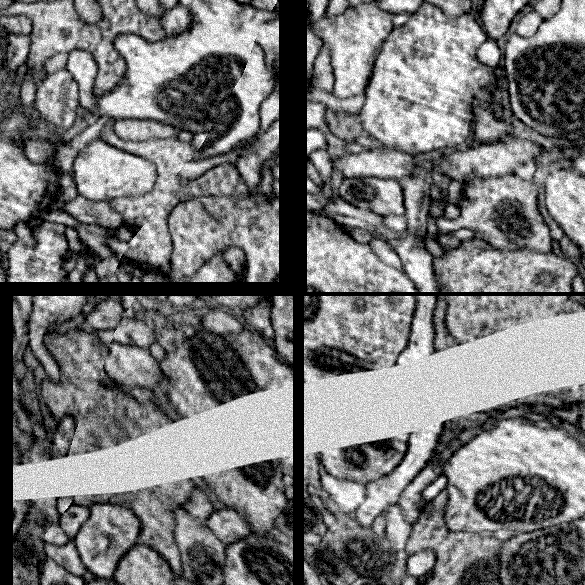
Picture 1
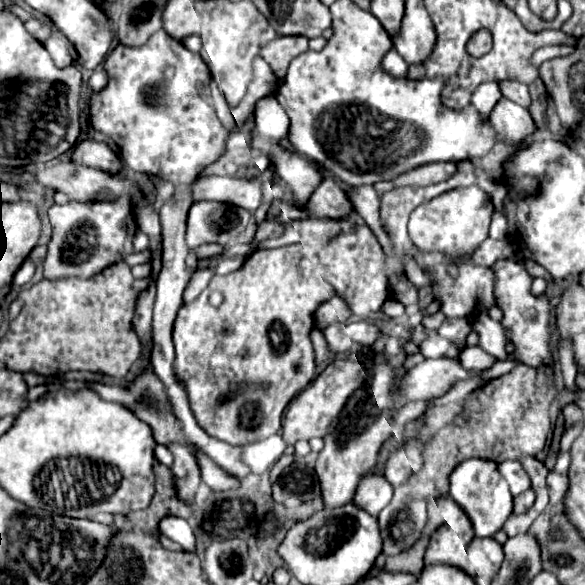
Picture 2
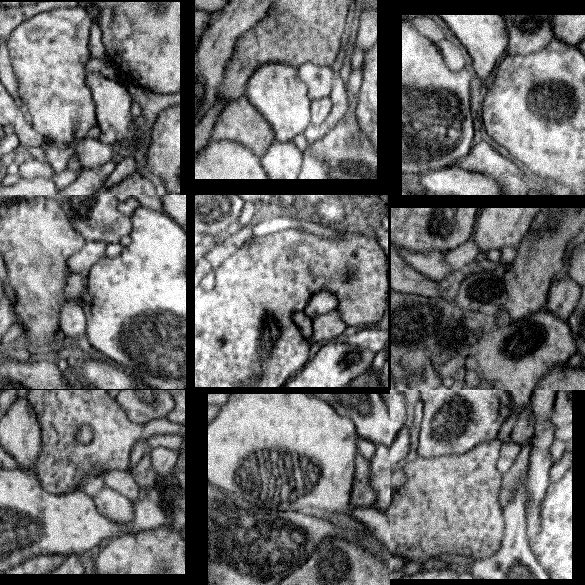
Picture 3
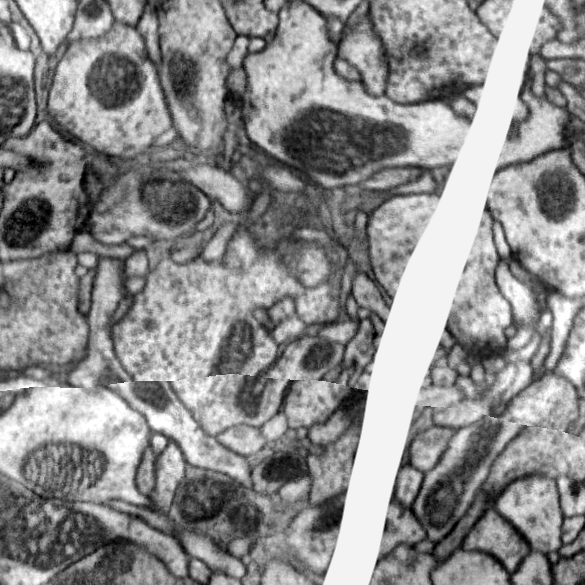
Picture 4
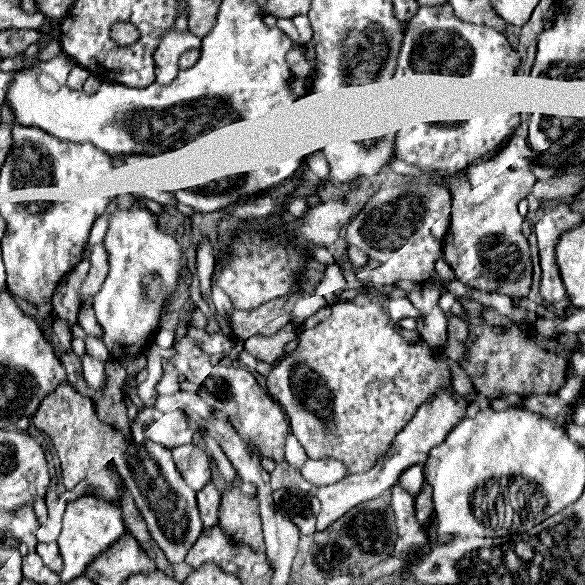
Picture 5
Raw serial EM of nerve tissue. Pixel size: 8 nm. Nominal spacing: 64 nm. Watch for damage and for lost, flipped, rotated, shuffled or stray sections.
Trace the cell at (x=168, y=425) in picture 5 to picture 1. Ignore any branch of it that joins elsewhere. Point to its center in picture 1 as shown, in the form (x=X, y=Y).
(x=134, y=366)

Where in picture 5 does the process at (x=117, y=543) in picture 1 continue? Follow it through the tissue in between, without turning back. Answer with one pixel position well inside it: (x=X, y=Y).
(x=88, y=527)

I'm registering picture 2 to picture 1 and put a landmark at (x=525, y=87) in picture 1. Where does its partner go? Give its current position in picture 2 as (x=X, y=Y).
(x=65, y=114)

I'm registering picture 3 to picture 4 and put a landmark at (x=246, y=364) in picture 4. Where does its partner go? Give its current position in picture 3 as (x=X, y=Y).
(x=276, y=367)

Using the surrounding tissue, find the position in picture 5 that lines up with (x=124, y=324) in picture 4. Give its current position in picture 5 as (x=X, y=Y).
(x=416, y=356)

